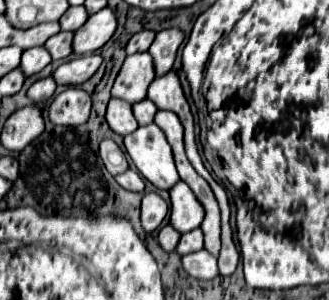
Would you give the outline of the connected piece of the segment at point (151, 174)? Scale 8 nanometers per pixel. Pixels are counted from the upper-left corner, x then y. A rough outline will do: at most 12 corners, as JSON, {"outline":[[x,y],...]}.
{"outline":[[155,123],[125,135],[139,173],[157,189],[179,181]]}

